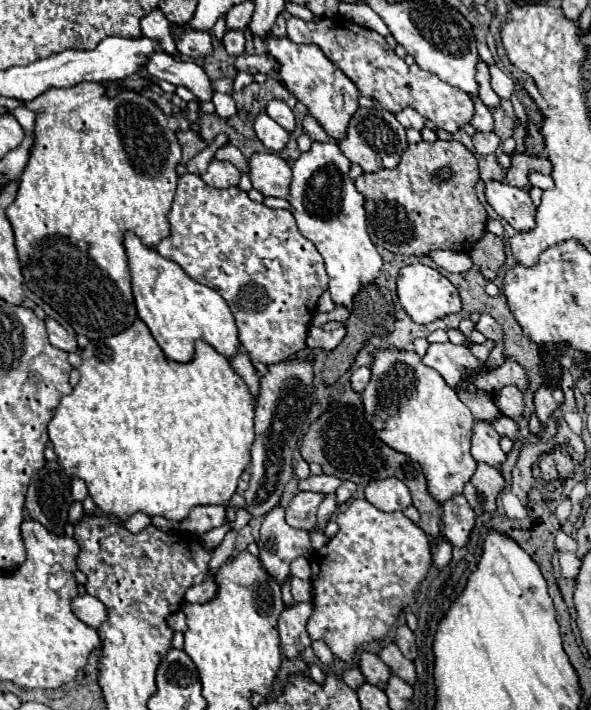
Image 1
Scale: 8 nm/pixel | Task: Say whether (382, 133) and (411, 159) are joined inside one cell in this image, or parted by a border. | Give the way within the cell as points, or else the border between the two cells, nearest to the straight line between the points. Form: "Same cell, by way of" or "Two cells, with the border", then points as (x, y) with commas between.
Two cells, with the border (363, 172), (373, 173), (385, 168), (395, 169), (398, 166), (398, 163), (401, 161), (402, 153), (404, 153), (404, 151), (408, 148), (409, 144)

